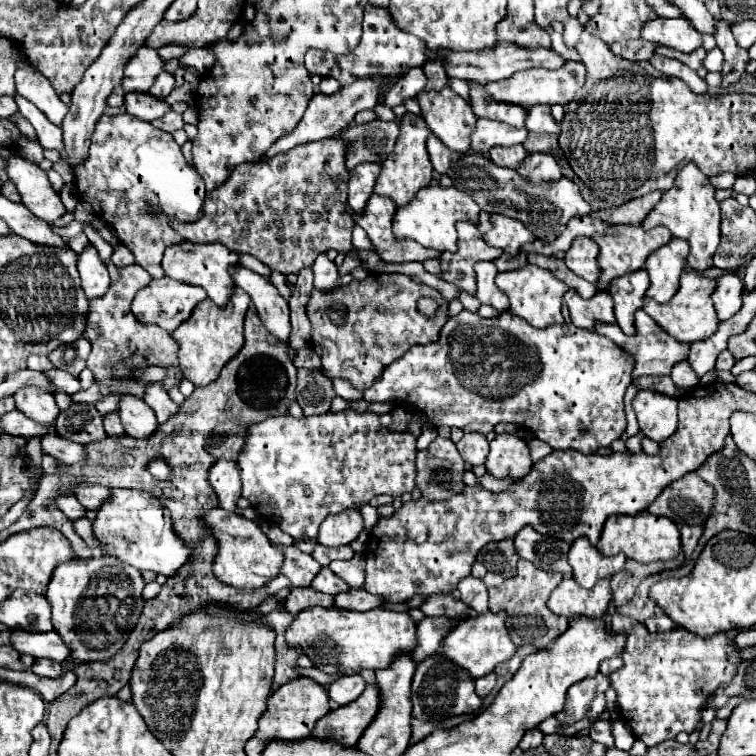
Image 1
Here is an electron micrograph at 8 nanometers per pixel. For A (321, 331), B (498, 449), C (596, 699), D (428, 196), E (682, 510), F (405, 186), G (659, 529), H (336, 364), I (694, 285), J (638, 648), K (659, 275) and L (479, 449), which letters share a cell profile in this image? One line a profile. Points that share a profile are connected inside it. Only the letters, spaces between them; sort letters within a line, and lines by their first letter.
A H
B
C
D
E
F
G
I
J
K
L

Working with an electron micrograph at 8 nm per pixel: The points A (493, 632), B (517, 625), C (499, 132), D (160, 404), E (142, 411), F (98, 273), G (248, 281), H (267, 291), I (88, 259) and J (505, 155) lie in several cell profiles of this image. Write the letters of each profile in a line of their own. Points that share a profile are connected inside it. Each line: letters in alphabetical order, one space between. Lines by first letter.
A
B
C
D
E
F I
G H
J

